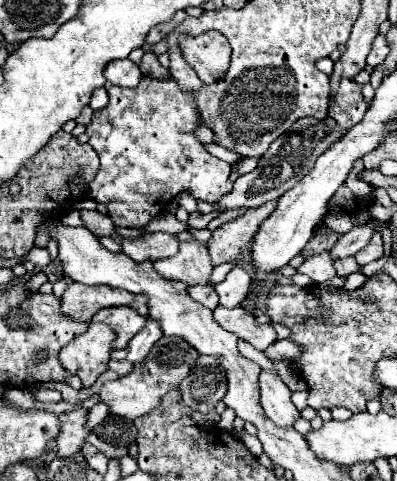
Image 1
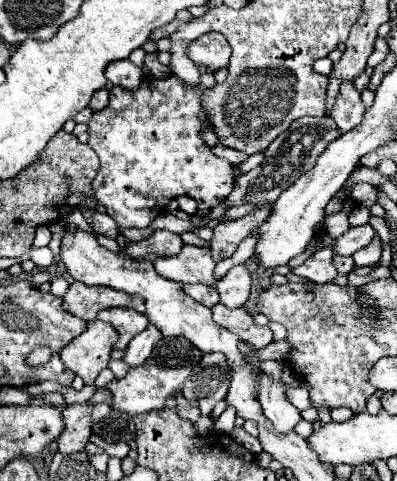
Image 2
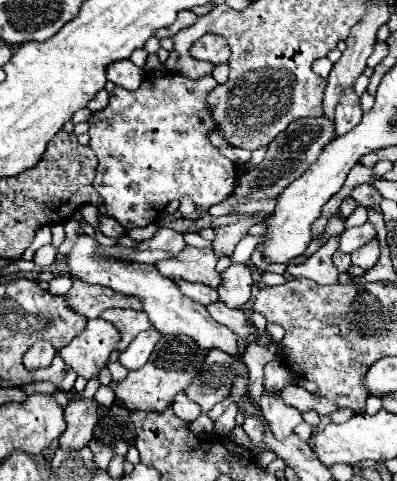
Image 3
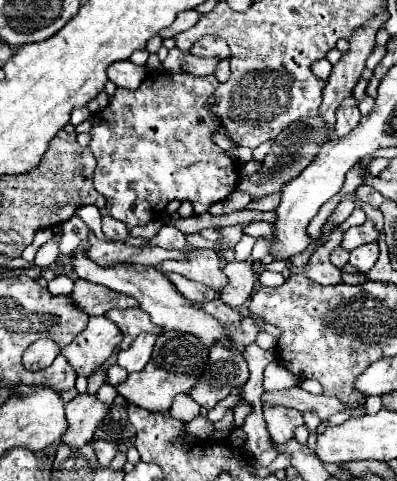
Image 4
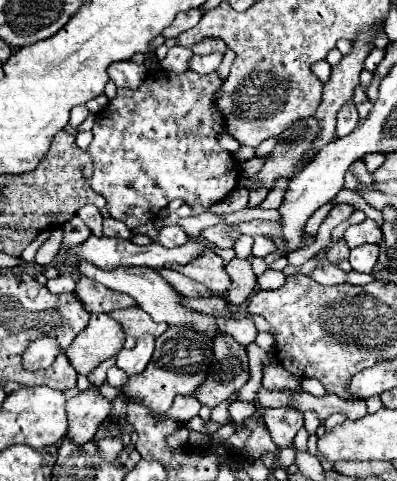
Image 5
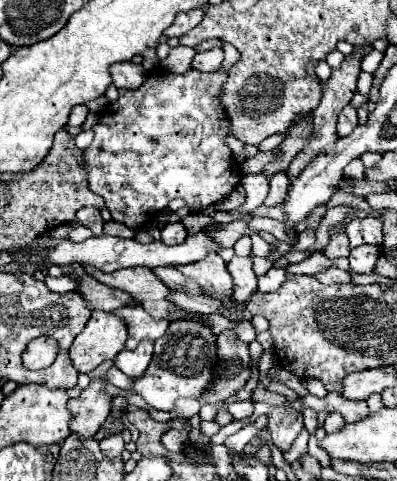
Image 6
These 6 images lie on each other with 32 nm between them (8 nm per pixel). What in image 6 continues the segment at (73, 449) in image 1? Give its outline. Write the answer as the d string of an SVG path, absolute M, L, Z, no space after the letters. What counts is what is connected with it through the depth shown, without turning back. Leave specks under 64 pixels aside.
M106 378L92 380L78 398L68 400L68 410L72 412L70 432L80 436L80 440L92 438L112 410L112 398L104 394L104 384Z

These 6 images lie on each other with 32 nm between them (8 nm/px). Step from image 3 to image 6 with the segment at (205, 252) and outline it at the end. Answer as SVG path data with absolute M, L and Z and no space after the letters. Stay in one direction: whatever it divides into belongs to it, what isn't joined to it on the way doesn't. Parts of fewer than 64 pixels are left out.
M216 254L216 256L206 256L204 260L198 260L196 264L186 264L178 268L186 278L196 280L204 290L206 296L218 298L224 302L224 310L228 312L230 308L236 308L242 318L252 318L246 310L240 306L234 306L232 302L232 276L226 270L226 262Z

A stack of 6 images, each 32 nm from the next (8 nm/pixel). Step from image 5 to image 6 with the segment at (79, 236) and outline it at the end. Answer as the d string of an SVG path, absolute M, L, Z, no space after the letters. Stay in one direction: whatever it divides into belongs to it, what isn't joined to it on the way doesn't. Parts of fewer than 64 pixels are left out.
M76 220L72 221L72 225L73 225L73 228L69 236L67 237L72 242L75 242L75 243L82 242L94 235L90 229L77 225Z

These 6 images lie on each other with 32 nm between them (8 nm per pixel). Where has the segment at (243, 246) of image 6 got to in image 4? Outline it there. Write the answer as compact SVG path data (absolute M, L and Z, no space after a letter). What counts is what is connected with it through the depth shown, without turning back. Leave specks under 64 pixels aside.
M244 234L244 236L242 236L241 240L234 248L235 260L245 261L249 259L251 257L251 252L255 242L256 238Z

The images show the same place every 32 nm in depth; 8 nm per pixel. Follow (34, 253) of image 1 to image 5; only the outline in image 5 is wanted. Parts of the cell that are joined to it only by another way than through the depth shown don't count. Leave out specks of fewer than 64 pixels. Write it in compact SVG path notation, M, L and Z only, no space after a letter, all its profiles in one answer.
M62 228L52 230L52 236L50 236L50 238L39 248L34 261L42 266L47 266L52 263L55 260L58 250L60 249L62 236L64 236Z

